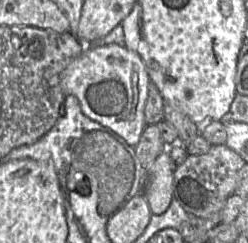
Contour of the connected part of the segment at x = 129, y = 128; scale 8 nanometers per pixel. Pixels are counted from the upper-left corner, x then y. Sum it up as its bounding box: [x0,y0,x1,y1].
[62,44,151,148]

